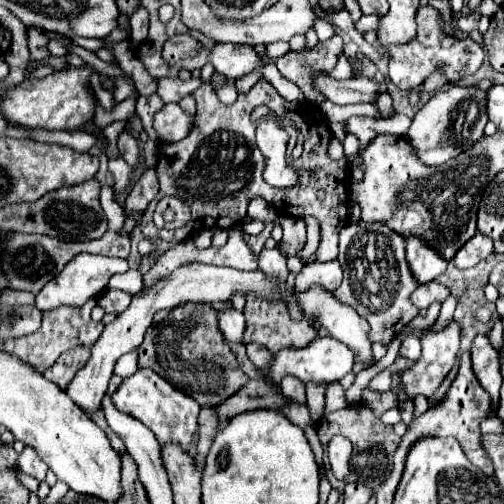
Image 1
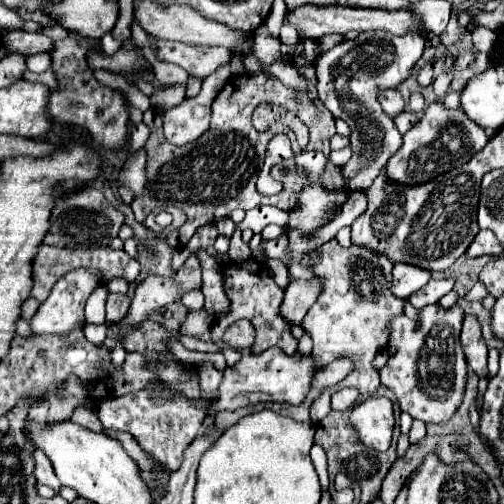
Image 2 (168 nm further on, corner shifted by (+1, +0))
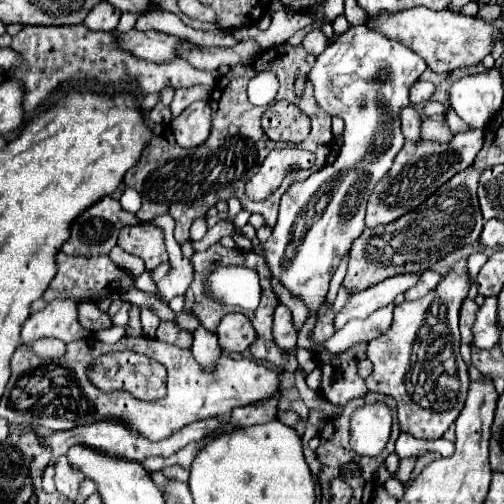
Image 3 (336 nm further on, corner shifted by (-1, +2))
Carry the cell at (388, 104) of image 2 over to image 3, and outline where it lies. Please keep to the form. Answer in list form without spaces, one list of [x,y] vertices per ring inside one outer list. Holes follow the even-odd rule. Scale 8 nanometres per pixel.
[[[408,105],[408,107],[404,107],[400,111],[400,123],[402,123],[402,133],[404,133],[406,139],[416,141],[420,137],[420,123],[422,123],[422,119],[414,111],[412,105]]]

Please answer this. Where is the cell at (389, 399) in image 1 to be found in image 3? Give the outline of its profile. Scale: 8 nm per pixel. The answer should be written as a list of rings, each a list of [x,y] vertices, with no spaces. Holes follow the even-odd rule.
[[[458,261],[432,293],[422,297],[420,301],[404,301],[402,305],[398,305],[394,309],[394,319],[388,331],[368,343],[368,359],[374,363],[374,371],[366,377],[368,389],[392,395],[398,401],[398,421],[402,431],[418,439],[440,439],[444,431],[458,419],[466,403],[470,377],[468,367],[460,355],[458,317],[468,289],[470,281],[466,273],[466,261]],[[440,377],[446,377],[446,391],[440,389]],[[440,395],[446,397],[446,405],[440,405]]]

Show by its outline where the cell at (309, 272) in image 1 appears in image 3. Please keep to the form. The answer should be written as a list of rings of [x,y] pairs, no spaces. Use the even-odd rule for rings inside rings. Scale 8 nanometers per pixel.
[[[280,303],[276,307],[276,313],[274,313],[274,337],[276,337],[276,343],[282,349],[296,347],[296,337],[298,335],[296,335],[292,311],[284,303]]]

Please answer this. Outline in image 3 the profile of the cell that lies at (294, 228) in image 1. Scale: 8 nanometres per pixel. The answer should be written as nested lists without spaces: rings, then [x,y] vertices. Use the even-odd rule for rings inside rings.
[[[468,129],[460,133],[452,133],[452,139],[448,143],[438,141],[406,141],[402,151],[396,155],[392,169],[380,179],[380,183],[374,187],[370,201],[366,208],[365,224],[367,227],[376,227],[380,224],[388,224],[396,217],[408,213],[408,209],[416,209],[422,201],[426,201],[436,189],[446,183],[450,177],[460,173],[462,169],[468,169],[478,151],[484,143],[484,131],[482,129]]]

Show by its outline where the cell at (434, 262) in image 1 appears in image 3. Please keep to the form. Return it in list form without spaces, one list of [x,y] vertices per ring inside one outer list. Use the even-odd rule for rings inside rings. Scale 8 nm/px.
[[[404,273],[404,275],[388,277],[364,291],[352,295],[352,299],[340,311],[340,315],[336,315],[336,329],[344,327],[350,319],[364,319],[364,317],[372,315],[376,309],[392,303],[396,295],[402,295],[410,287],[414,287],[418,283],[418,279],[420,279],[418,273]]]

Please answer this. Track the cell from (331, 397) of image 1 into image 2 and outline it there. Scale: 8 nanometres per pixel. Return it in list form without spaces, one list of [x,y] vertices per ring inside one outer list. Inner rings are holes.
[[[336,239],[324,243],[320,255],[320,263],[316,267],[306,265],[302,259],[302,265],[312,269],[320,279],[322,279],[322,291],[318,295],[318,301],[310,307],[308,315],[302,321],[302,329],[312,337],[312,359],[318,369],[324,369],[328,363],[340,357],[352,359],[352,371],[342,379],[338,385],[324,389],[312,403],[310,407],[310,419],[314,423],[322,421],[331,411],[331,396],[334,391],[344,389],[344,387],[354,387],[362,395],[370,395],[378,389],[378,371],[372,367],[374,355],[388,345],[388,333],[386,333],[386,323],[390,317],[396,317],[402,313],[404,299],[398,299],[390,293],[390,273],[394,263],[388,261],[384,255],[372,255],[364,247],[350,245],[348,249],[340,247]],[[374,369],[374,371],[368,371]],[[356,371],[356,373],[354,373]],[[358,377],[358,387],[356,379]]]

